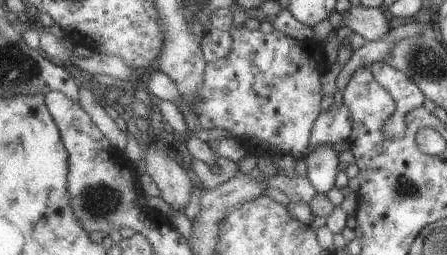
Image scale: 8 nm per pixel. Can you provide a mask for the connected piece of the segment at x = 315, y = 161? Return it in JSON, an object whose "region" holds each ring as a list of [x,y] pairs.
{"region":[[[333,144],[317,146],[307,155],[308,177],[319,193],[329,192],[335,186],[335,176],[339,174],[339,152],[333,150]]]}

